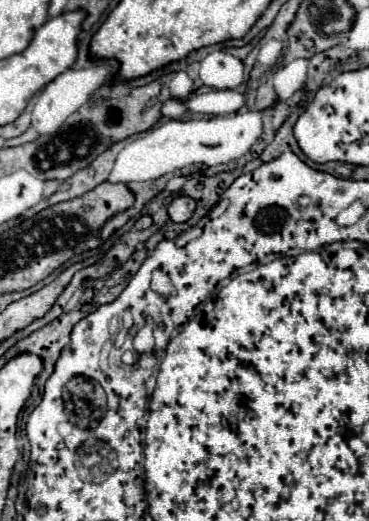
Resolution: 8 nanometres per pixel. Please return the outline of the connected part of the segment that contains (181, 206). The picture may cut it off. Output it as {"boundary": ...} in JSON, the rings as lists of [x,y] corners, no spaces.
{"boundary":[[[180,195],[180,197],[176,197],[176,199],[170,203],[170,207],[168,207],[168,215],[170,215],[172,221],[182,223],[182,221],[188,221],[188,219],[192,217],[194,209],[196,209],[196,201],[194,201],[192,197]]]}

